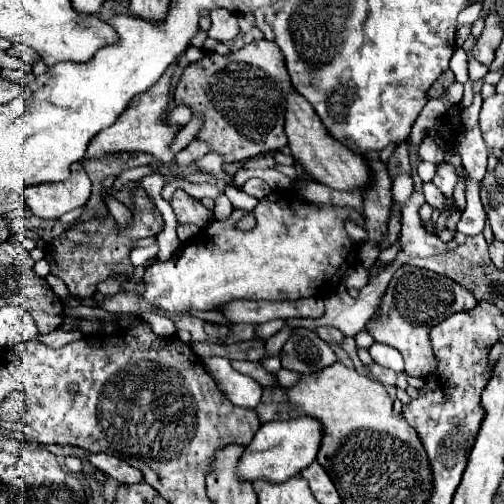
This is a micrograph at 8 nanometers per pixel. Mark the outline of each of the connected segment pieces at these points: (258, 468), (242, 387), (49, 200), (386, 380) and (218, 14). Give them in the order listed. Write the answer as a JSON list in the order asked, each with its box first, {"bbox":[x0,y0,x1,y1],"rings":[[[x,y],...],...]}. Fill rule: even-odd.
[{"bbox":[237,416,321,482],"rings":[[[299,416],[285,422],[277,420],[261,424],[255,438],[245,448],[239,460],[237,474],[251,482],[257,478],[267,478],[271,482],[285,482],[287,478],[299,474],[305,466],[309,466],[315,460],[319,446],[321,446],[321,422],[317,422],[315,418]]]},{"bbox":[205,356,261,408],"rings":[[[211,356],[205,360],[205,368],[207,372],[213,376],[213,380],[217,382],[219,390],[235,404],[241,408],[255,408],[261,400],[261,386],[249,378],[243,376],[239,372],[235,372],[229,364],[227,358],[219,358],[219,356]]]},{"bbox":[23,162,91,220],"rings":[[[75,162],[71,166],[69,180],[27,186],[23,196],[25,204],[33,210],[37,218],[51,220],[63,216],[69,210],[85,206],[91,196],[91,180],[81,162]]]},{"bbox":[365,364,397,386],"rings":[[[369,364],[369,366],[365,366],[369,372],[371,372],[371,376],[375,378],[375,380],[379,380],[381,384],[385,384],[385,386],[395,386],[397,384],[397,380],[395,380],[395,372],[393,370],[389,370],[389,368],[383,368],[383,366],[379,366],[379,364]]]},{"bbox":[209,10,239,42],"rings":[[[211,10],[211,28],[209,28],[209,38],[219,40],[219,42],[229,42],[235,36],[239,36],[239,24],[237,16],[233,12],[223,10]]]}]

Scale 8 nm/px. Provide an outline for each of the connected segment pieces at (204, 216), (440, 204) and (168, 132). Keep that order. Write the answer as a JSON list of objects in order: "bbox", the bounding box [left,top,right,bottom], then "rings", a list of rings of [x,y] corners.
[{"bbox":[171,190,213,228],"rings":[[[175,190],[171,206],[177,214],[177,222],[181,224],[195,224],[199,228],[205,228],[209,226],[209,222],[213,222],[213,212],[183,190]]]},{"bbox":[423,184,447,212],"rings":[[[423,184],[423,194],[426,202],[429,202],[433,208],[437,208],[441,212],[447,206],[447,198],[443,196],[443,192],[436,189],[435,185]]]},{"bbox":[87,62,181,166],"rings":[[[173,62],[173,66],[169,66],[169,70],[165,72],[165,78],[161,78],[161,82],[157,82],[157,86],[151,86],[145,94],[139,94],[137,98],[133,98],[131,106],[125,110],[125,114],[113,126],[101,130],[91,140],[91,144],[87,148],[87,158],[103,158],[113,152],[151,152],[161,164],[165,164],[165,166],[171,164],[171,160],[175,158],[175,154],[171,152],[171,144],[173,144],[173,138],[177,136],[177,132],[181,130],[181,126],[167,122],[169,98],[171,98],[169,90],[171,90],[171,76],[173,76],[175,64],[177,62]]]}]

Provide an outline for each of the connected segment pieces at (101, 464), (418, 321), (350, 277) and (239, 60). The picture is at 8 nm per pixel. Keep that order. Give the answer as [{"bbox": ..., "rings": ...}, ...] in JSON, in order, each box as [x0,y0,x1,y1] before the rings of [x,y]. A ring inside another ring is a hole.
[{"bbox":[89,454,143,484],"rings":[[[89,454],[89,462],[97,470],[105,472],[107,476],[115,478],[121,484],[137,484],[137,482],[143,482],[143,474],[137,468],[129,466],[121,458],[115,458],[115,456],[109,456],[109,454]]]},{"bbox":[365,266,477,378],"rings":[[[401,266],[391,278],[387,292],[379,304],[379,318],[369,320],[365,330],[375,338],[375,342],[389,344],[397,348],[405,360],[405,372],[409,376],[425,378],[433,366],[437,366],[429,342],[429,330],[437,322],[443,322],[447,316],[459,310],[471,310],[477,304],[473,292],[457,286],[451,278],[435,274],[431,270],[421,270],[415,266]]]},{"bbox":[345,266,369,290],"rings":[[[355,266],[353,270],[346,276],[345,284],[346,288],[349,289],[357,289],[360,290],[369,282],[369,272],[367,272],[367,268],[365,266]]]},{"bbox":[175,40,293,162],"rings":[[[259,40],[257,44],[247,44],[237,52],[229,52],[225,56],[207,52],[201,60],[189,64],[175,88],[175,102],[187,104],[195,116],[205,120],[203,130],[199,132],[199,140],[211,144],[211,150],[221,154],[225,162],[241,162],[265,152],[273,152],[285,146],[285,100],[287,94],[293,92],[291,78],[287,78],[285,58],[281,48],[275,42]]]}]

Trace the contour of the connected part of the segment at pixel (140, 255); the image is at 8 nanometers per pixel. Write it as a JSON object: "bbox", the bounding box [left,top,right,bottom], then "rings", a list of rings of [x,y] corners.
{"bbox":[130,244,159,266],"rings":[[[157,244],[145,247],[145,248],[136,248],[130,252],[130,260],[132,264],[136,266],[145,265],[145,263],[157,256],[159,252],[159,247]]]}

